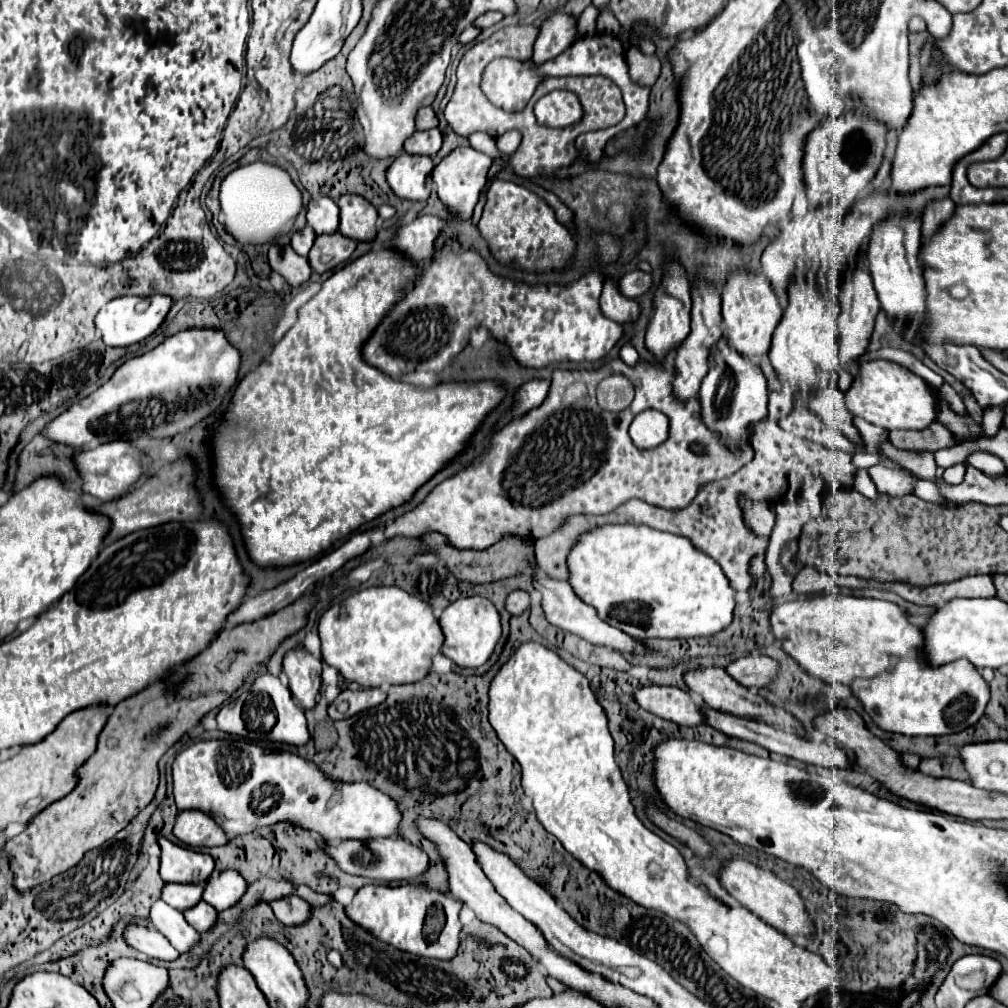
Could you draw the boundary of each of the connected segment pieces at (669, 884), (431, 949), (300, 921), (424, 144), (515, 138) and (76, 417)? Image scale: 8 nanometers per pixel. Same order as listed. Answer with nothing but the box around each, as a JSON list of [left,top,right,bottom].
[[488,643,834,1001],[344,885,462,961],[270,897,312,927],[404,127,442,155],[496,131,520,155],[42,327,242,449]]

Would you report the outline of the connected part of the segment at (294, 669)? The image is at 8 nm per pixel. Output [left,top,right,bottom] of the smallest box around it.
[284,649,322,711]

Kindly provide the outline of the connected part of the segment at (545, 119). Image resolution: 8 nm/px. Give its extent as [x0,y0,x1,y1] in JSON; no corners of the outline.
[534,90,584,127]

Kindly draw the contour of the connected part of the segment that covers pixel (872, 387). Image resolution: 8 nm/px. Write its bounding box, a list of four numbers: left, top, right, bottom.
[844,359,934,431]

